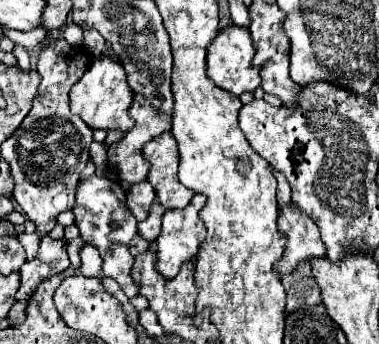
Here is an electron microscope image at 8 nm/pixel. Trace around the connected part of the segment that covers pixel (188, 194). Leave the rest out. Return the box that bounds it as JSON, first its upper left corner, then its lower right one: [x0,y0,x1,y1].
[143,131,193,209]

